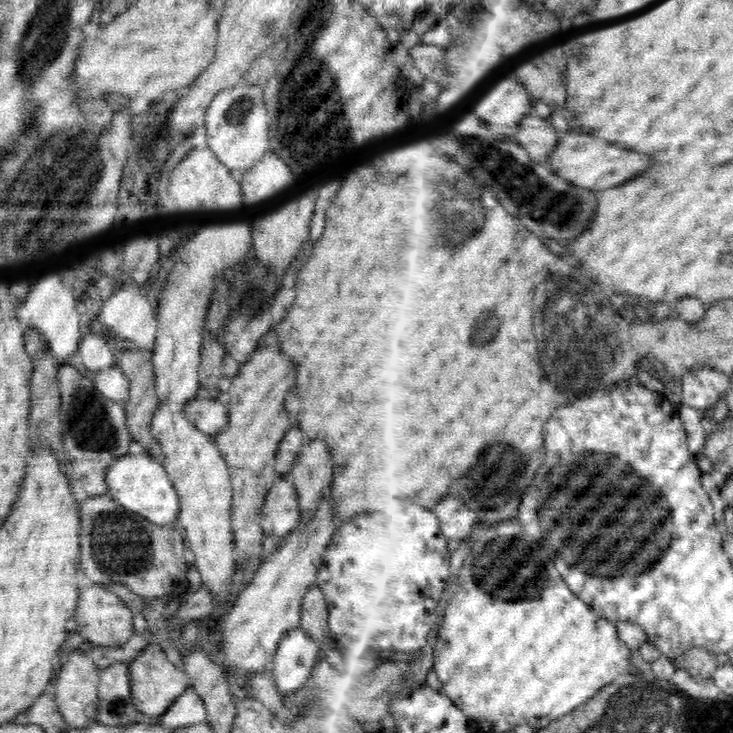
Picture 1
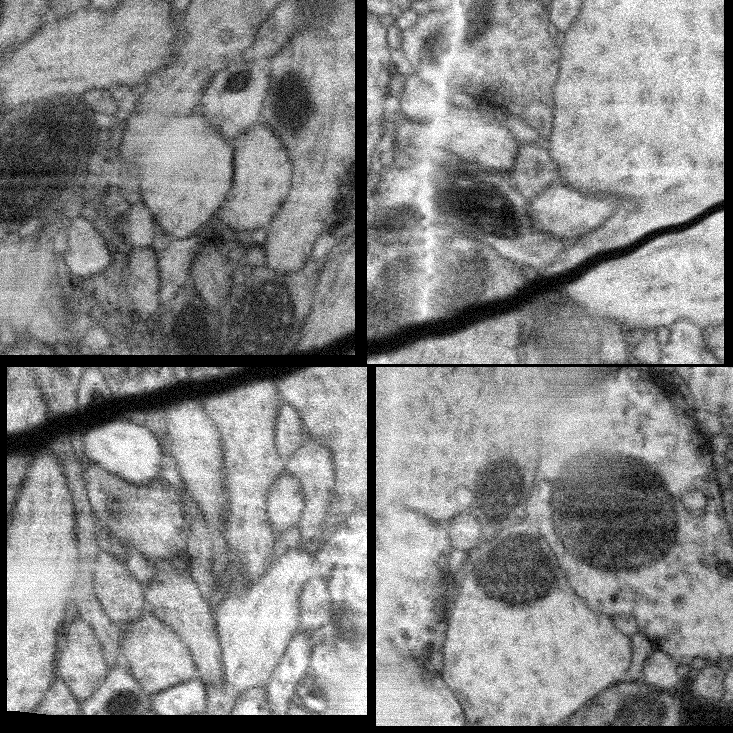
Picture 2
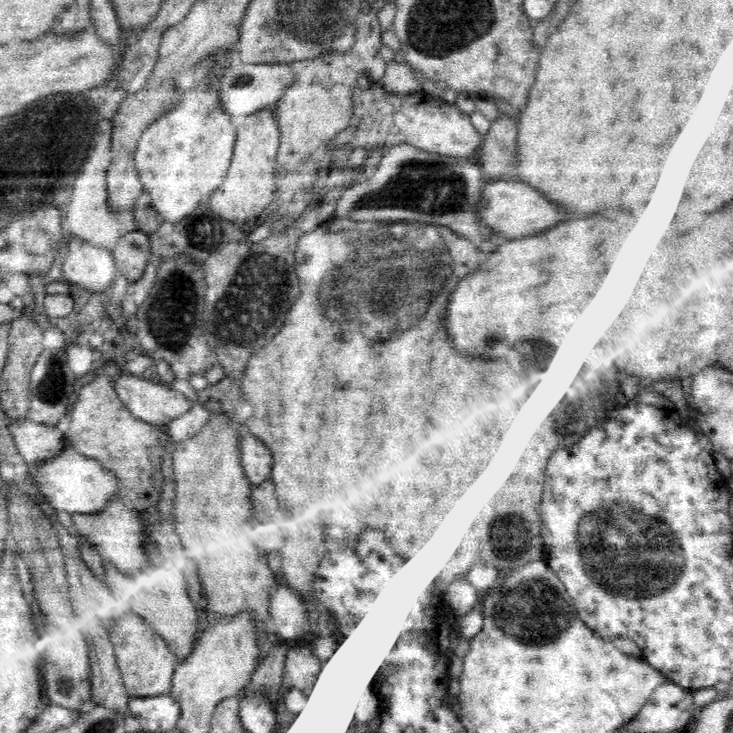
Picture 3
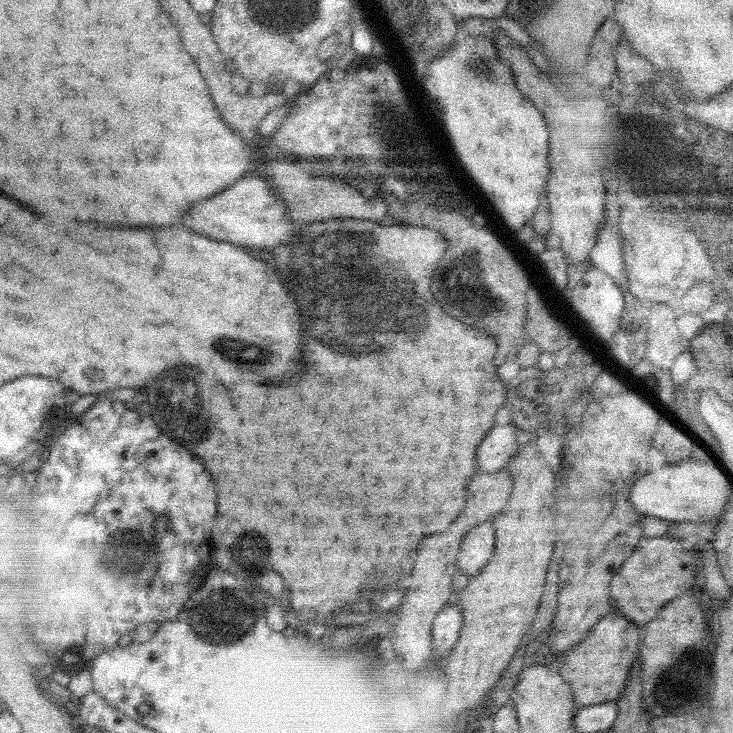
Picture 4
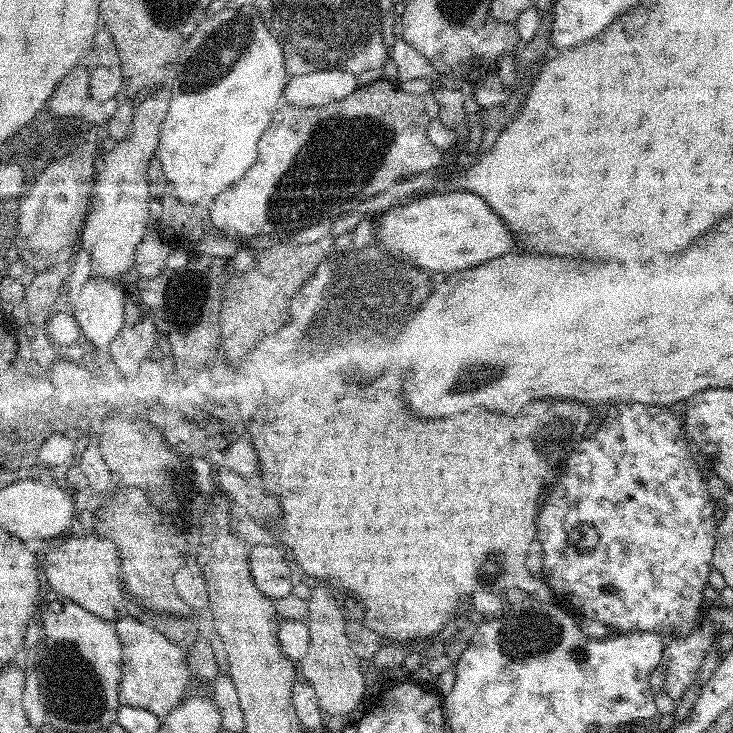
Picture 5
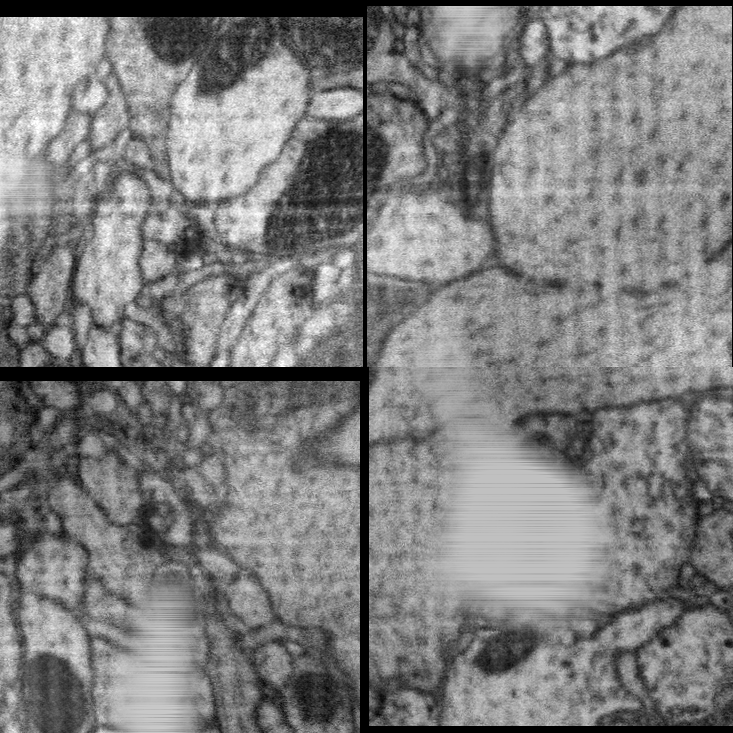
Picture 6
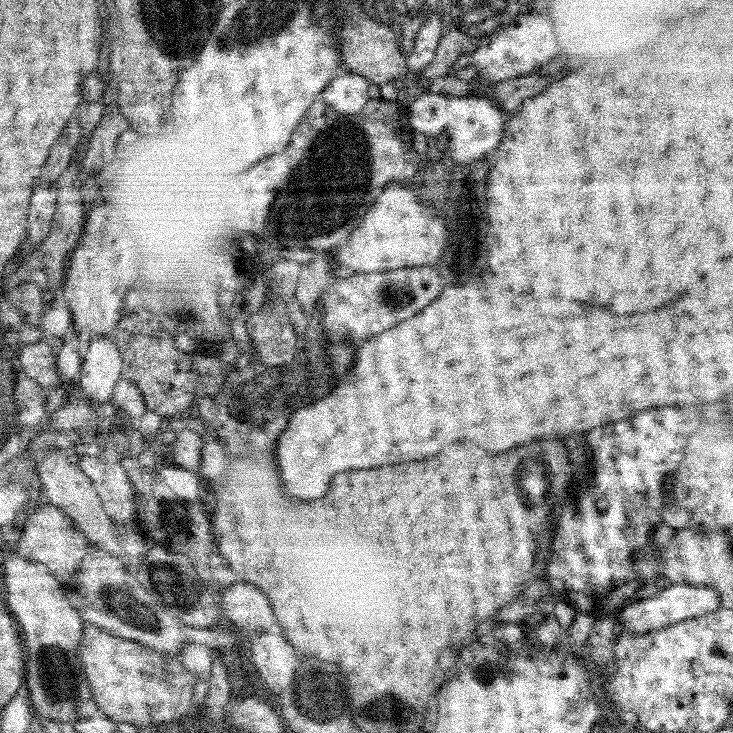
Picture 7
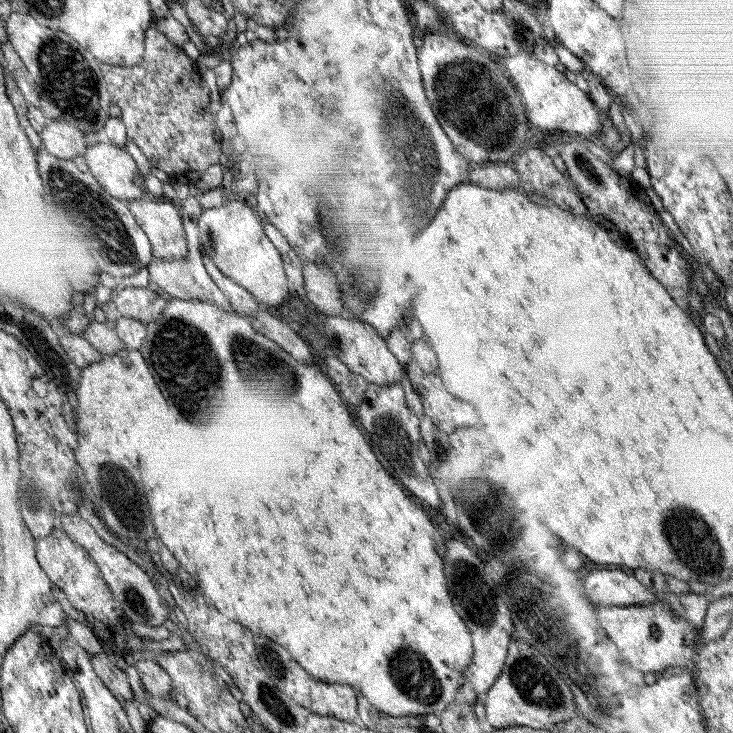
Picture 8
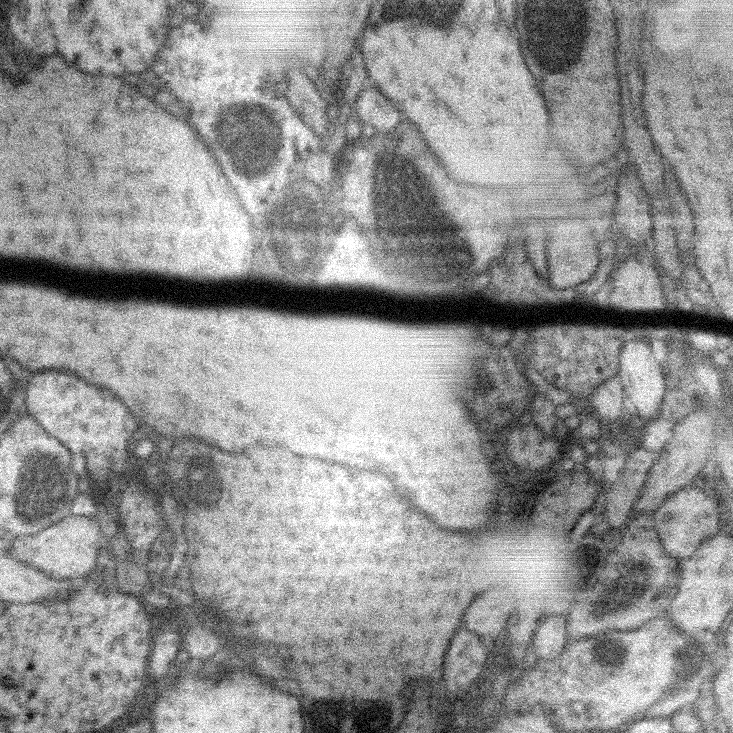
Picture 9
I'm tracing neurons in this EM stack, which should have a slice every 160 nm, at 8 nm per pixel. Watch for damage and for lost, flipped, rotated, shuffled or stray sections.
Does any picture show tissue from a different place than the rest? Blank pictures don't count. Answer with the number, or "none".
8

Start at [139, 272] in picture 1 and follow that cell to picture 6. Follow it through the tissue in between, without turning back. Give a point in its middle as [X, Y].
[157, 260]

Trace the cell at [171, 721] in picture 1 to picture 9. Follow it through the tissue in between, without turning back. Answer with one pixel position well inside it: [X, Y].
[646, 731]

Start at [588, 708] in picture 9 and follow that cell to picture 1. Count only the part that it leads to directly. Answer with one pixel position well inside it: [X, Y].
[156, 684]

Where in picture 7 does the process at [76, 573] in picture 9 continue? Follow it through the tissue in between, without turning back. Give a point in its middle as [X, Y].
[721, 560]

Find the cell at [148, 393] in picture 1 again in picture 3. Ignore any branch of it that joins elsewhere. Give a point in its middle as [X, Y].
[101, 429]

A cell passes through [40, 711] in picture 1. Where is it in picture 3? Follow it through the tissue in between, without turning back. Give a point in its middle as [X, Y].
[53, 717]

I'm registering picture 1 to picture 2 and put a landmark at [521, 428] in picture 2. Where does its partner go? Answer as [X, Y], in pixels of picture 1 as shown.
[515, 438]

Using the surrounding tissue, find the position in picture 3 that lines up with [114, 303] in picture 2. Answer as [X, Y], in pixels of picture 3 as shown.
[103, 294]

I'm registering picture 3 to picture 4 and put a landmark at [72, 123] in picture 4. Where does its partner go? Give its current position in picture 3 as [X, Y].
[652, 130]

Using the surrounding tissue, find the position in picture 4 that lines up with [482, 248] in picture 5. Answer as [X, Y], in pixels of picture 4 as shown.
[254, 237]

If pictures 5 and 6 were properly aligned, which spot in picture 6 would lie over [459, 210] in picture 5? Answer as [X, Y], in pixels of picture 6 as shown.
[466, 215]

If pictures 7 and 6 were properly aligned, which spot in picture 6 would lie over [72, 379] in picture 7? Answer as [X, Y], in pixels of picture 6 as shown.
[65, 393]

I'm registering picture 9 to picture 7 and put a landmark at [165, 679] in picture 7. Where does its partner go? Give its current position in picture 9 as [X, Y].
[568, 672]

